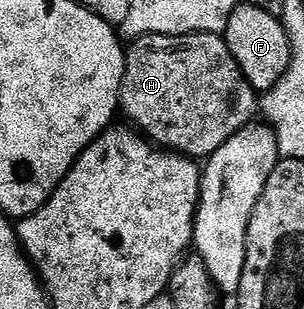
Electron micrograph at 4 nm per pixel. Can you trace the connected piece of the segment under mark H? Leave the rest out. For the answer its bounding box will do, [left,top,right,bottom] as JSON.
[119,34,261,160]

